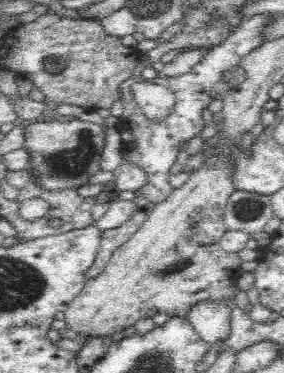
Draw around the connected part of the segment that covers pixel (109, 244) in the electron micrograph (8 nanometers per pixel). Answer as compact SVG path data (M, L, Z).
M138 210L132 215L129 222L122 224L120 228L102 232L98 258L96 258L92 270L86 274L86 279L92 279L102 274L106 266L110 264L112 256L116 254L116 250L131 240L138 230L142 230L142 226L148 222L148 215L148 211Z

